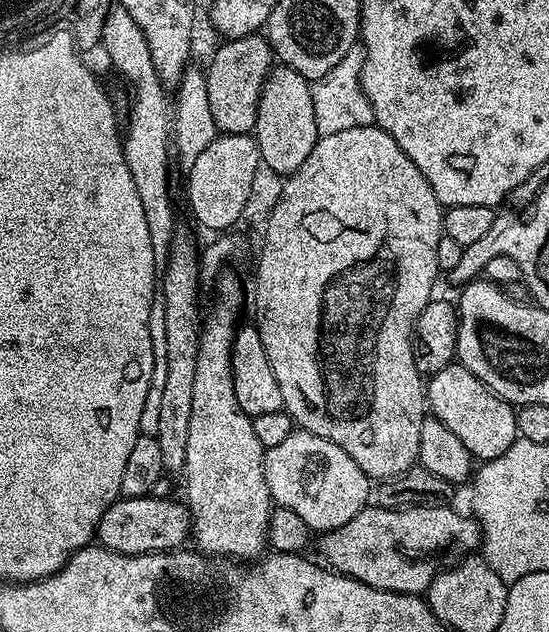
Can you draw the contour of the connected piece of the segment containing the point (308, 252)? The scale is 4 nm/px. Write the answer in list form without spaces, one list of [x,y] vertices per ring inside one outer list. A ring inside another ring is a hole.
[[[373,124],[355,126],[354,129],[342,130],[337,134],[318,135],[315,150],[311,150],[311,154],[307,154],[307,162],[303,162],[303,166],[299,166],[299,170],[282,184],[285,185],[282,186],[281,193],[278,194],[277,201],[274,202],[273,209],[269,212],[269,221],[265,224],[265,237],[261,240],[261,257],[257,260],[257,281],[253,284],[253,292],[251,288],[251,304],[253,300],[253,308],[257,311],[255,327],[259,330],[259,338],[263,338],[263,350],[267,350],[267,362],[271,362],[271,370],[275,370],[275,382],[279,382],[279,394],[283,394],[285,403],[284,411],[288,412],[298,429],[315,434],[319,438],[327,438],[327,442],[335,442],[335,446],[339,446],[339,450],[347,450],[347,454],[351,454],[351,458],[355,458],[355,462],[359,462],[359,470],[363,470],[369,475],[370,481],[394,480],[417,464],[419,430],[427,415],[427,384],[423,379],[423,373],[415,366],[413,330],[417,327],[419,314],[423,314],[423,310],[435,296],[433,287],[436,286],[437,279],[439,279],[435,250],[439,246],[439,238],[443,235],[443,205],[435,198],[435,190],[431,190],[427,178],[423,178],[419,166],[415,166],[415,162],[411,162],[411,158],[407,158],[407,154],[403,154],[403,150],[399,150],[399,142],[395,142],[395,138],[391,138],[391,134],[387,134]]]

